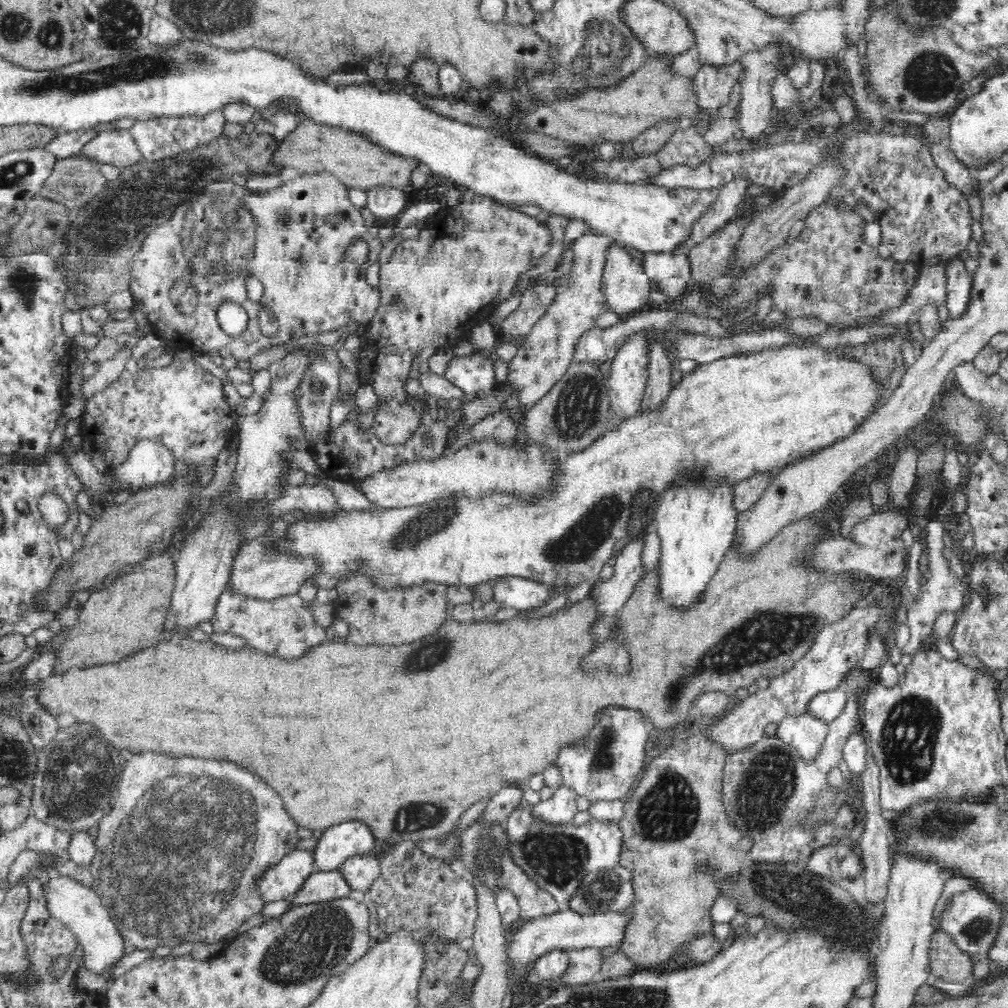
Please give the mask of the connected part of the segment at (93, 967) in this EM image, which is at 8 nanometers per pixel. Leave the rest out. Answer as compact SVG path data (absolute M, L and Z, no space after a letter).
M51 873L50 880L44 882L42 891L44 891L48 914L67 925L75 934L76 940L82 945L84 968L109 979L111 968L125 954L126 943L119 930L116 930L111 913L107 909L107 905L99 898L98 892L77 882L74 877L55 873Z

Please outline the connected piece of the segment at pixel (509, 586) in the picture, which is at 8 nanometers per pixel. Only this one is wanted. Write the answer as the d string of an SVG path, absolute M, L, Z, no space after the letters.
M499 576L493 581L493 600L501 607L530 610L545 606L552 598L551 586L519 576Z

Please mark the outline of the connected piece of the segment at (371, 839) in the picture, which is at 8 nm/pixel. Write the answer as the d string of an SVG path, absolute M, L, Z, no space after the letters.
M360 820L330 826L315 846L316 870L338 870L345 858L369 853L378 846L378 841L371 827Z

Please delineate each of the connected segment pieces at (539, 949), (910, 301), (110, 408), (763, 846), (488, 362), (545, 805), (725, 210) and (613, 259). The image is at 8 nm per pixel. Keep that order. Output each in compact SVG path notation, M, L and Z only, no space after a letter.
M568 907L560 910L558 914L550 914L547 917L531 919L522 928L515 927L514 931L508 932L509 939L506 945L505 963L507 966L507 979L509 988L515 990L524 979L531 978L528 973L536 960L544 954L554 950L578 950L584 947L618 947L623 937L625 920L623 912L602 912L600 914L576 914Z
M945 262L933 264L934 265L926 264L924 267L921 267L917 286L911 291L911 294L906 300L906 303L900 309L889 311L886 317L882 318L882 320L876 322L875 324L879 325L880 323L906 323L909 320L915 318L922 306L944 306L947 304L947 291L945 290L946 274L944 271L946 264Z
M173 356L168 366L138 368L134 378L129 376L130 370L124 369L116 381L111 382L101 391L95 392L86 400L86 416L84 426L92 428L96 434L104 434L110 452L106 452L109 466L122 464L134 443L140 439L160 441L173 454L175 460L181 460L189 468L199 470L202 475L200 484L208 486L214 476L214 464L225 444L235 436L235 426L240 416L233 411L223 393L222 380L204 369L200 363L190 358Z
M868 688L848 691L848 700L844 712L836 720L829 723L829 730L823 748L819 756L812 762L804 762L797 757L796 752L789 745L782 744L776 735L764 736L758 740L750 751L737 752L728 755L723 770L723 799L727 806L729 818L734 820L737 828L752 837L753 846L750 850L750 862L780 864L792 862L798 867L803 866L805 860L818 848L826 846L838 846L843 843L844 838L850 836L852 828L857 820L852 822L816 822L813 814L816 809L816 802L827 790L828 774L838 767L842 762L842 749L848 742L848 738L857 730L861 729L861 701Z
M477 352L450 359L444 377L471 397L486 394L498 386L494 372L494 354Z
M562 784L549 800L532 805L533 814L537 816L537 820L544 818L550 823L572 822L579 812L576 800L578 800L578 794L572 788Z
M745 180L728 182L723 189L718 191L717 199L711 206L711 210L704 213L702 218L695 222L692 232L687 242L679 251L685 251L692 248L697 242L710 238L718 229L726 226L730 218L733 218L738 207L744 206L744 194L750 186Z
M620 244L612 246L606 256L606 267L601 283L601 292L610 312L614 312L614 315L618 315L621 319L634 316L634 311L640 308L644 310L644 306L650 300L652 290L654 287L642 269L642 261L632 256L628 249L624 249L624 246Z

